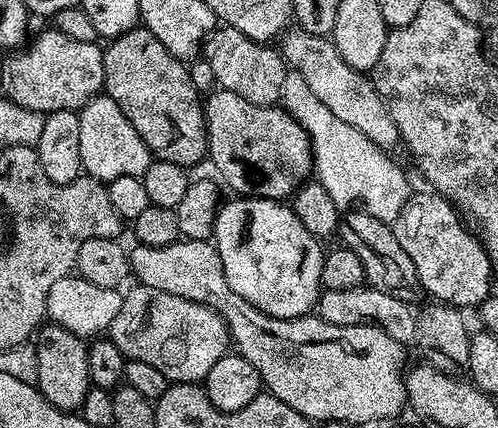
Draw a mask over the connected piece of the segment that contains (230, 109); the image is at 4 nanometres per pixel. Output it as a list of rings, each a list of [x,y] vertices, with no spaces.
[[[220,88],[214,89],[212,93],[204,99],[205,108],[205,135],[209,141],[209,152],[207,155],[208,161],[213,161],[215,169],[221,173],[220,181],[233,189],[232,193],[237,196],[246,198],[276,198],[278,200],[292,199],[293,193],[297,191],[305,181],[314,173],[314,150],[309,140],[309,134],[297,123],[285,109],[280,105],[275,106],[260,106],[259,104],[250,104],[248,100],[243,100],[243,96],[235,96],[235,92],[227,92]]]

